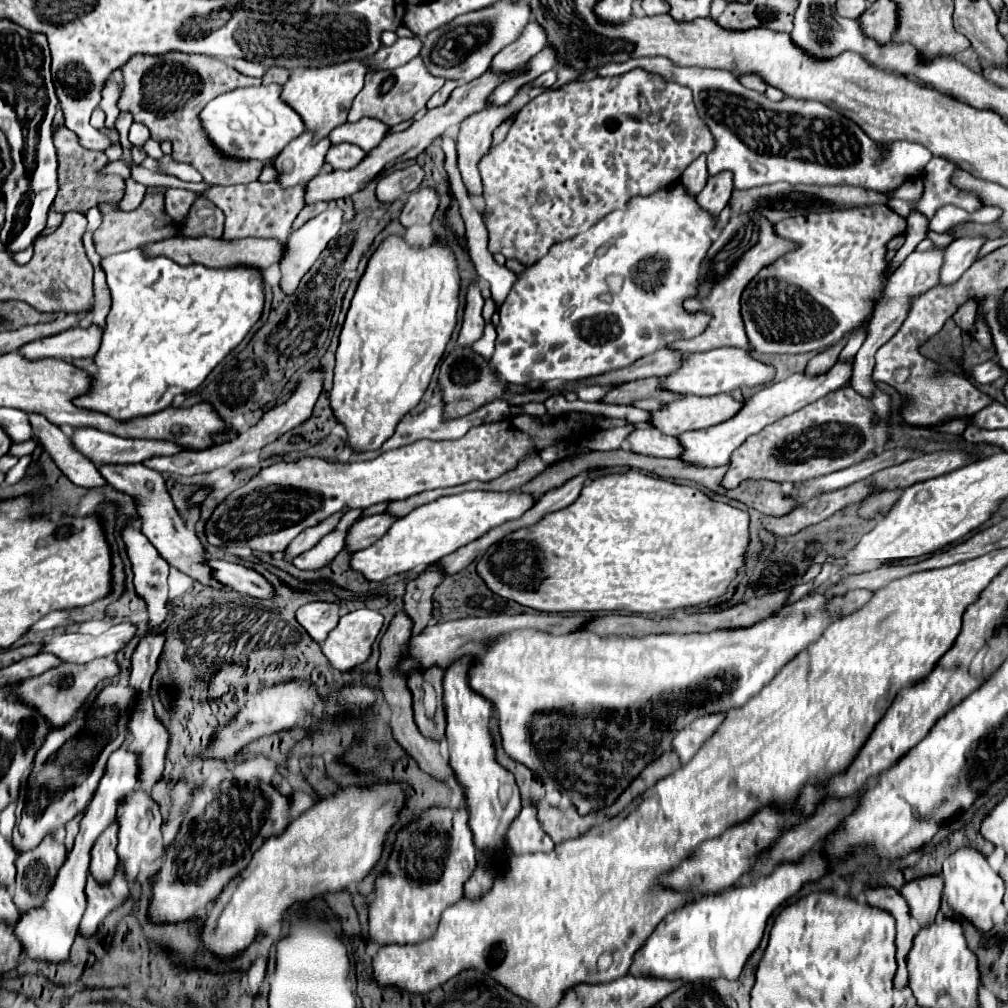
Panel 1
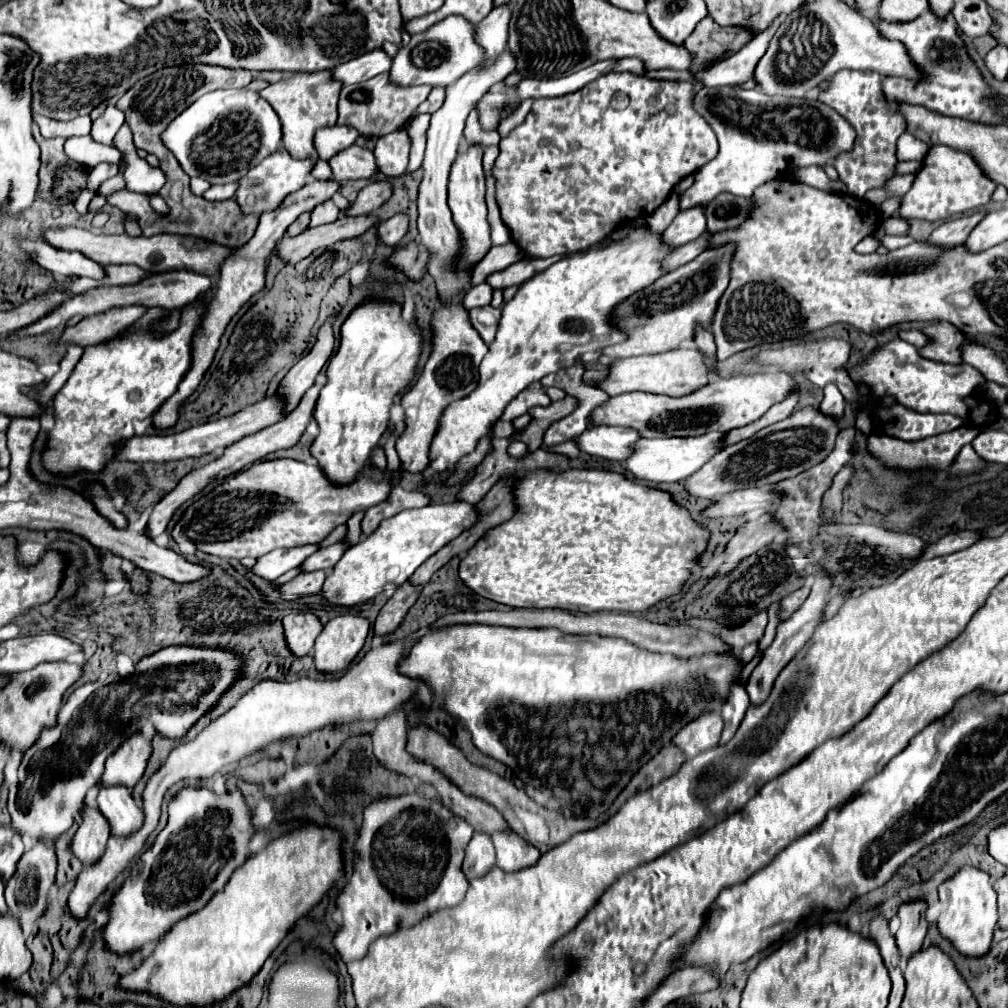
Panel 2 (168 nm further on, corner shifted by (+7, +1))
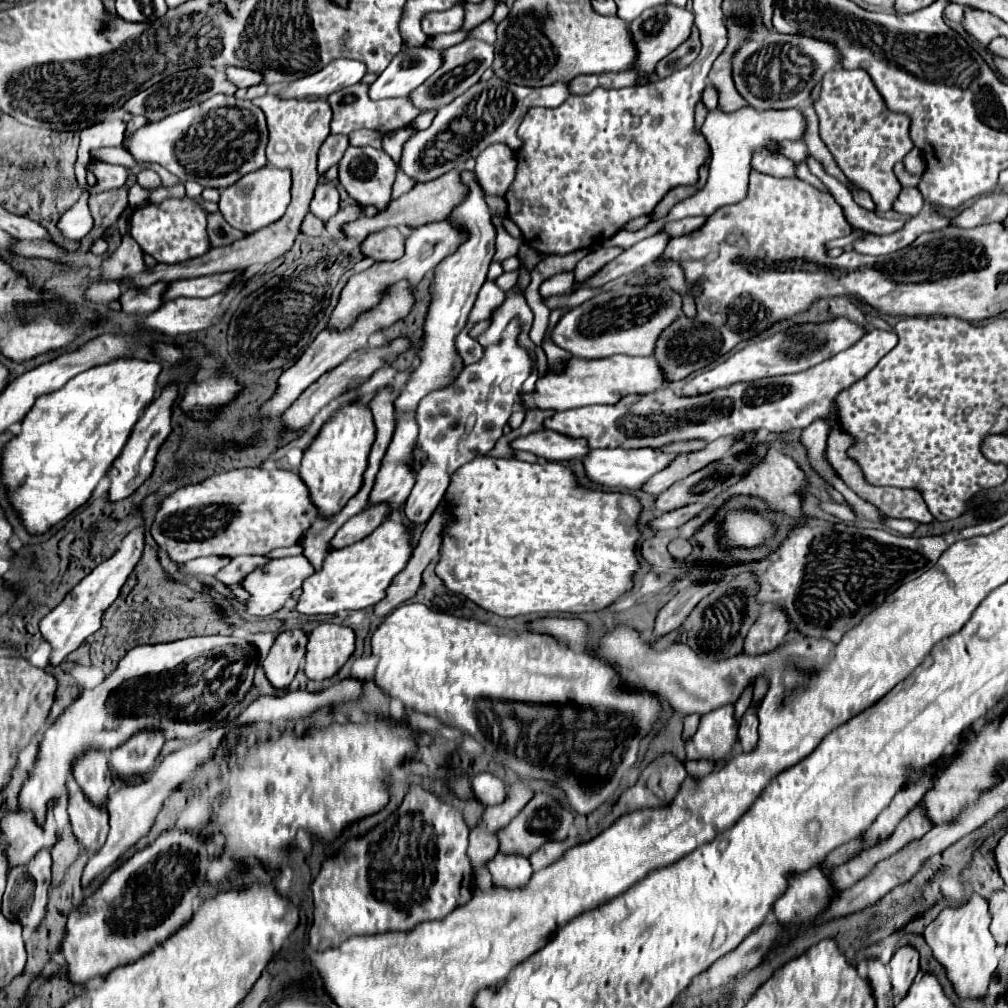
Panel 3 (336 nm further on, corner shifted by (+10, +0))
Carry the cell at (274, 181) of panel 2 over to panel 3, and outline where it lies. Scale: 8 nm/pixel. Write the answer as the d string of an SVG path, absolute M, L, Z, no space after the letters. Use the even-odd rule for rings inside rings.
M264 165L256 173L244 175L240 181L236 181L236 185L222 189L218 207L232 227L250 235L270 223L278 221L284 215L284 211L290 203L290 185L292 185L290 169L278 169L272 165Z

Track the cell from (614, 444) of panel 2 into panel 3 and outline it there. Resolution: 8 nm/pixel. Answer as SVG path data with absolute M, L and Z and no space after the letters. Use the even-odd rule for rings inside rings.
M540 431L532 433L528 437L520 437L512 441L514 449L530 451L538 457L544 457L548 461L568 461L568 459L582 459L590 453L588 441L574 439L556 431Z

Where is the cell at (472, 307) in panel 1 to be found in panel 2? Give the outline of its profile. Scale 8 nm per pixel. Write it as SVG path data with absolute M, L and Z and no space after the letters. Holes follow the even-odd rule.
M505 50L491 66L485 68L475 68L471 72L467 72L467 76L461 76L457 82L453 82L447 88L447 98L441 110L437 110L431 116L429 128L427 128L427 148L425 148L425 160L423 160L423 182L419 186L419 240L425 248L431 250L431 264L429 264L429 274L435 278L437 282L437 290L439 296L443 300L453 298L457 294L461 294L467 284L469 284L469 274L467 272L459 272L455 268L455 258L459 254L461 248L461 240L459 240L459 230L453 224L451 218L451 210L447 206L447 182L449 182L449 170L451 164L457 156L457 148L459 142L463 140L463 128L465 128L465 120L469 116L469 112L473 110L475 102L489 90L491 84L501 82L509 72L515 70L515 56Z

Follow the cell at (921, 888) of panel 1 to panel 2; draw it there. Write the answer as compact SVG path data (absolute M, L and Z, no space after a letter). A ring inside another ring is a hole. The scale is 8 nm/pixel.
M909 902L903 904L899 910L901 926L895 934L895 944L899 948L903 962L907 962L915 952L919 952L919 948L923 948L927 934L925 908L925 902Z

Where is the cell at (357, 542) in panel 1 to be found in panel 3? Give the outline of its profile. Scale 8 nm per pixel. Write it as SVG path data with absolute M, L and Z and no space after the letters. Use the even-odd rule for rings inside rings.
M298 555L298 557L284 557L284 559L274 559L272 563L252 571L252 575L248 575L244 579L244 589L250 593L250 601L246 603L248 607L248 613L250 615L258 615L258 617L264 617L264 615L270 615L278 609L282 609L286 605L286 601L290 599L292 591L302 587L304 579L308 579L310 575L314 573L314 567L312 563L304 557L304 555Z

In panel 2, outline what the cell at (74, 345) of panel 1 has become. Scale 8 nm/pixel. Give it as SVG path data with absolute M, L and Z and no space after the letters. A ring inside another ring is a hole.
M133 304L127 308L113 308L111 312L103 312L103 316L83 318L77 326L65 328L59 342L61 344L81 344L83 348L105 342L107 338L111 338L111 336L119 334L121 330L125 330L127 326L135 324L145 312L147 312L147 308Z

